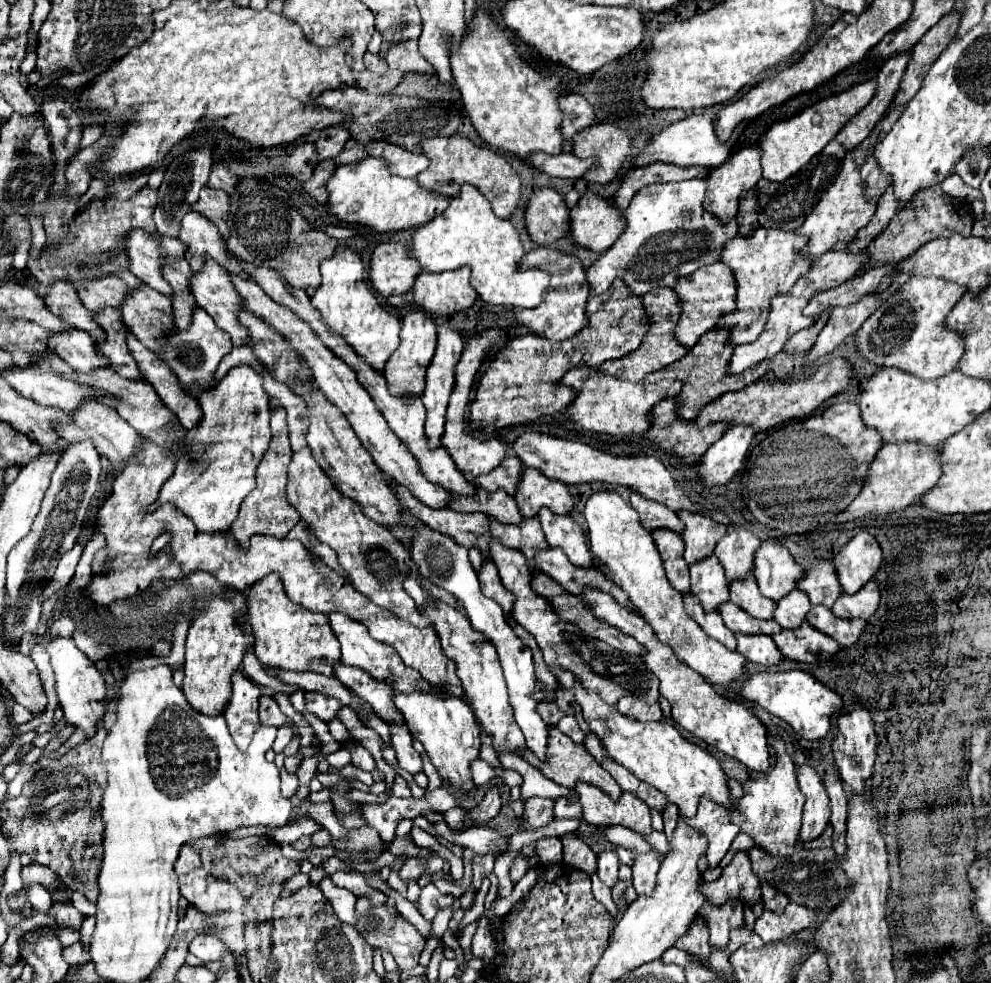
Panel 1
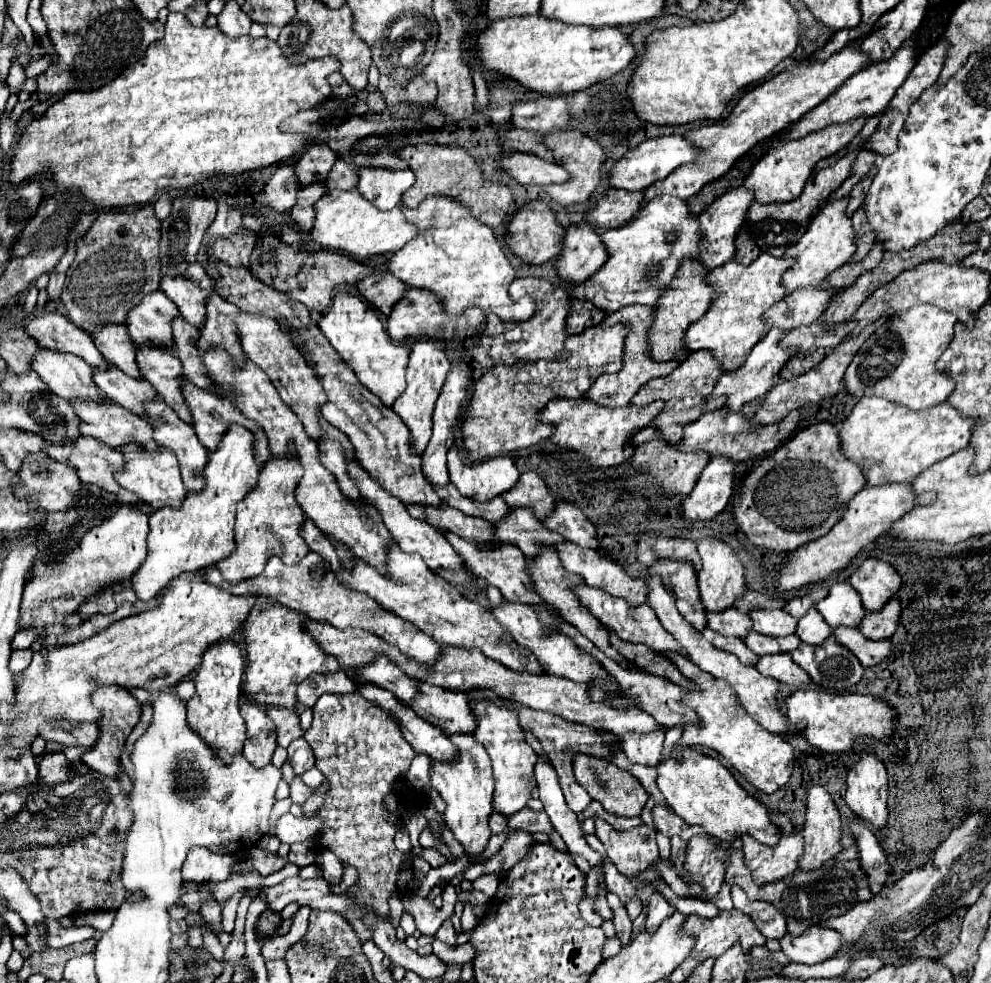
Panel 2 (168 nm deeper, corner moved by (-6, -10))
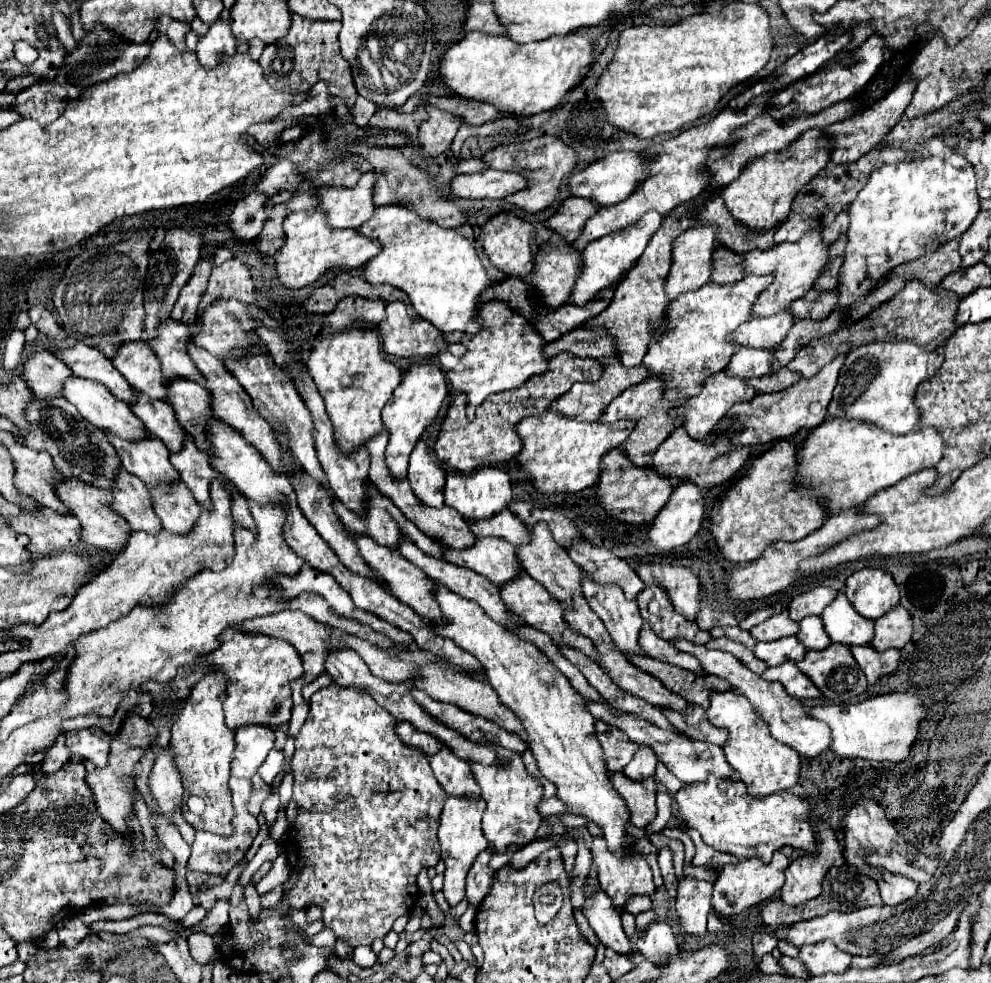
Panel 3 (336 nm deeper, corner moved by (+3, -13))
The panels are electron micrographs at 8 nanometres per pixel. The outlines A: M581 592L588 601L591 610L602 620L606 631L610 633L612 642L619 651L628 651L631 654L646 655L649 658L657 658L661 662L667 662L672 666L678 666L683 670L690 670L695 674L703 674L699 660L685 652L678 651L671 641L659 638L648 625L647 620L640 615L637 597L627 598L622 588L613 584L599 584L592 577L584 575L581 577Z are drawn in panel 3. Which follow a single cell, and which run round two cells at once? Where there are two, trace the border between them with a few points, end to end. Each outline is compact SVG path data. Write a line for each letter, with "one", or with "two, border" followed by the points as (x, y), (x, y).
A: two, border (643, 620), (637, 637), (640, 651), (643, 654)

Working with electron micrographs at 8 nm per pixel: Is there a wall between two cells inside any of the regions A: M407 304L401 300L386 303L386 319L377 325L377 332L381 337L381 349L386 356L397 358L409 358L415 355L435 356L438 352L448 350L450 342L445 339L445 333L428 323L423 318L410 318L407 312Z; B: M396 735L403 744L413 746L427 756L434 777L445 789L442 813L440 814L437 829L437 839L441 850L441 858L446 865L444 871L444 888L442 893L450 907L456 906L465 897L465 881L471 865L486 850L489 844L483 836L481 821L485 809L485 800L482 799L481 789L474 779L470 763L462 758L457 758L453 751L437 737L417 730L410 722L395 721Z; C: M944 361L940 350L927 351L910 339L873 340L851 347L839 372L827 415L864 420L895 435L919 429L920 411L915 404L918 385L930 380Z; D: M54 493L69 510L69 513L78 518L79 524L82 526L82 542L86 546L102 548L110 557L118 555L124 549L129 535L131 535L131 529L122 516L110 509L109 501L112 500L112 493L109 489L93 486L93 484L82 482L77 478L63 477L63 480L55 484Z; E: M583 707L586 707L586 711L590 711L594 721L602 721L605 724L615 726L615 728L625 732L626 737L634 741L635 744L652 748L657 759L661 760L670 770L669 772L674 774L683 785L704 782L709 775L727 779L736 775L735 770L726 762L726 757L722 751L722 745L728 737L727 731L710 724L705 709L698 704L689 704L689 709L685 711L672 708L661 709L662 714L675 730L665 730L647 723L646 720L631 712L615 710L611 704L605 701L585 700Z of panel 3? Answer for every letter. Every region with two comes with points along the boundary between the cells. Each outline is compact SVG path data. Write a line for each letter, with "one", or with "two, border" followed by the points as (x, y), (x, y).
A: one
B: two, border (445, 793), (447, 792), (451, 795), (480, 795)
C: one
D: one
E: two, border (674, 730), (696, 739), (713, 742), (721, 747)

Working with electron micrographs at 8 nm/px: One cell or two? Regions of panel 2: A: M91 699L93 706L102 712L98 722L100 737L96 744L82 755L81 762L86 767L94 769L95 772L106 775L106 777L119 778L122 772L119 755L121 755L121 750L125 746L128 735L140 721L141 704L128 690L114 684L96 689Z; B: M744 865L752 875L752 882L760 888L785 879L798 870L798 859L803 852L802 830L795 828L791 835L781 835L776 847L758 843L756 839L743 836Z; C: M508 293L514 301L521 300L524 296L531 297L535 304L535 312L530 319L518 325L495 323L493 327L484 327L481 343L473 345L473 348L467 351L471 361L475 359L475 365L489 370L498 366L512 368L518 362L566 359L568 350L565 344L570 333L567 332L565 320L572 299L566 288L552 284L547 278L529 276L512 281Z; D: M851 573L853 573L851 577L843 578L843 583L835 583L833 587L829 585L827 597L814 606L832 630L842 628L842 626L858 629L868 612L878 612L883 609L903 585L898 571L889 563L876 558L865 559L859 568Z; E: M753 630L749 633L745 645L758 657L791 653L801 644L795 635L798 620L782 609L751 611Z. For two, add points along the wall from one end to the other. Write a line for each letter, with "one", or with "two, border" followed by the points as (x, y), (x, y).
A: one
B: one
C: one
D: two, border (846, 577), (847, 581), (860, 596), (861, 604), (868, 611)
E: two, border (753, 630), (769, 636), (794, 634)

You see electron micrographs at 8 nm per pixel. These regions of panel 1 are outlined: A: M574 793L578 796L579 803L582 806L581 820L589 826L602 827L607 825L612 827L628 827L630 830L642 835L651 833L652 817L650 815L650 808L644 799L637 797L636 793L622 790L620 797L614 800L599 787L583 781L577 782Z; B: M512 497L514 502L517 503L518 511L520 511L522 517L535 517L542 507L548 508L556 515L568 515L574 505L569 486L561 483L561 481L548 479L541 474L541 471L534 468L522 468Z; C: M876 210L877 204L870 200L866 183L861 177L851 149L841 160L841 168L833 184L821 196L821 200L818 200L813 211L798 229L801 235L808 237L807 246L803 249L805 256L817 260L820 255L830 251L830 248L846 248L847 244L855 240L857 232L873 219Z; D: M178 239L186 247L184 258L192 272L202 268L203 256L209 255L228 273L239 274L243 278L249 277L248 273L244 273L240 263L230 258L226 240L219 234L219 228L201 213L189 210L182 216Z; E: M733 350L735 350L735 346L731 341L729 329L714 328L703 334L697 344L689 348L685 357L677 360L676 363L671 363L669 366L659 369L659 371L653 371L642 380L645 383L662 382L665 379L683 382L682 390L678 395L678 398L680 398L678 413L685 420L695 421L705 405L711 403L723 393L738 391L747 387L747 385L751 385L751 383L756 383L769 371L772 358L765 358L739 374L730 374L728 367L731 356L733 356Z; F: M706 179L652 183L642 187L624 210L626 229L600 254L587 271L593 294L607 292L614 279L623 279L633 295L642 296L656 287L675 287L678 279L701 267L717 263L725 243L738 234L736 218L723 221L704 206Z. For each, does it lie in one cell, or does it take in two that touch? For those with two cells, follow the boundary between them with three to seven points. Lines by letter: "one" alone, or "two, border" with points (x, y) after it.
A: one
B: one
C: one
D: one
E: one
F: one

